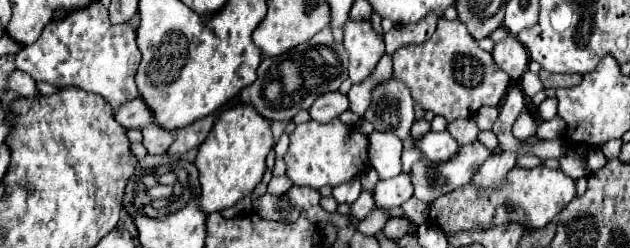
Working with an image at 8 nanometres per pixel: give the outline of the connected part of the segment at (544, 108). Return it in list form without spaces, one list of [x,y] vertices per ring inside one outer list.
[[[546,98],[546,100],[538,106],[538,110],[536,110],[538,118],[540,118],[540,120],[552,120],[552,118],[556,116],[556,106],[558,106],[556,98]]]

